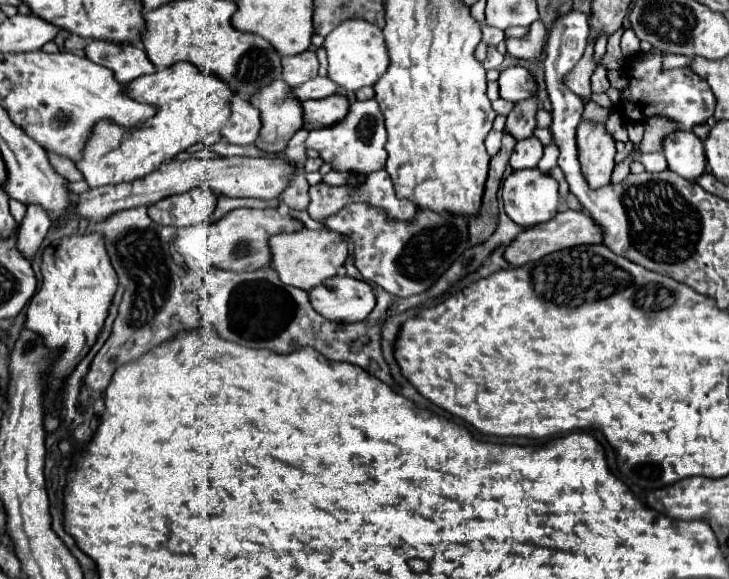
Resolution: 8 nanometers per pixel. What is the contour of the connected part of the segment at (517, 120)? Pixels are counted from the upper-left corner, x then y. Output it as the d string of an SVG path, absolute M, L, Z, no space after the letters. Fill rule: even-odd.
M537 96L515 104L515 108L507 116L507 124L503 132L513 136L515 140L525 140L533 136L533 128L537 126L535 112L537 112Z

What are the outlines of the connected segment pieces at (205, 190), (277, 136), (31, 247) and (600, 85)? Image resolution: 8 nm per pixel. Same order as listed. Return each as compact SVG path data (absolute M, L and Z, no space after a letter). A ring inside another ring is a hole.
M197 186L185 194L167 196L149 206L149 218L161 226L193 226L205 222L217 206L217 194L209 186Z
M277 80L251 98L251 104L261 112L263 122L255 146L267 154L283 152L291 136L303 128L303 108L289 90L291 88L283 80Z
M27 204L27 212L25 212L25 218L19 228L19 244L17 246L29 260L33 260L49 226L51 226L49 214L37 204Z
M597 66L597 70L591 76L591 92L605 92L609 88L609 80L607 80L607 68Z

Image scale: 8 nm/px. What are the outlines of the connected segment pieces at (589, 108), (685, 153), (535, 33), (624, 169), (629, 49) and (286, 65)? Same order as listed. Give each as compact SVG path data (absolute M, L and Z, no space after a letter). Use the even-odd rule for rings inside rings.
M583 98L583 104L585 104L585 112L583 112L583 120L589 120L589 122L603 122L609 114L607 108L601 108L597 106L591 98Z
M673 132L663 140L663 152L669 162L669 170L677 172L689 182L697 178L707 168L707 158L703 142L693 132Z
M537 20L531 24L531 30L523 38L505 38L507 52L513 54L515 58L525 58L525 60L535 60L541 56L545 40L545 26Z
M629 156L625 162L621 162L619 166L615 166L615 170L613 170L613 178L611 178L611 182L613 184L619 184L621 180L625 180L627 176L629 176L629 164L633 162L633 158Z
M627 29L621 37L620 47L625 58L640 52L640 40L632 29Z
M307 50L307 52L297 54L297 56L281 58L281 64L283 64L283 80L291 88L315 78L317 68L319 68L319 60L317 60L317 54L313 50Z

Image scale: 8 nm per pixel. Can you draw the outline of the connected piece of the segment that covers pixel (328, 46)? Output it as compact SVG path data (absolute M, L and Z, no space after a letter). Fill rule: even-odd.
M351 18L341 22L333 32L325 36L323 48L327 50L329 58L329 78L337 82L339 88L345 90L359 90L363 86L373 86L389 66L381 28L361 18Z

